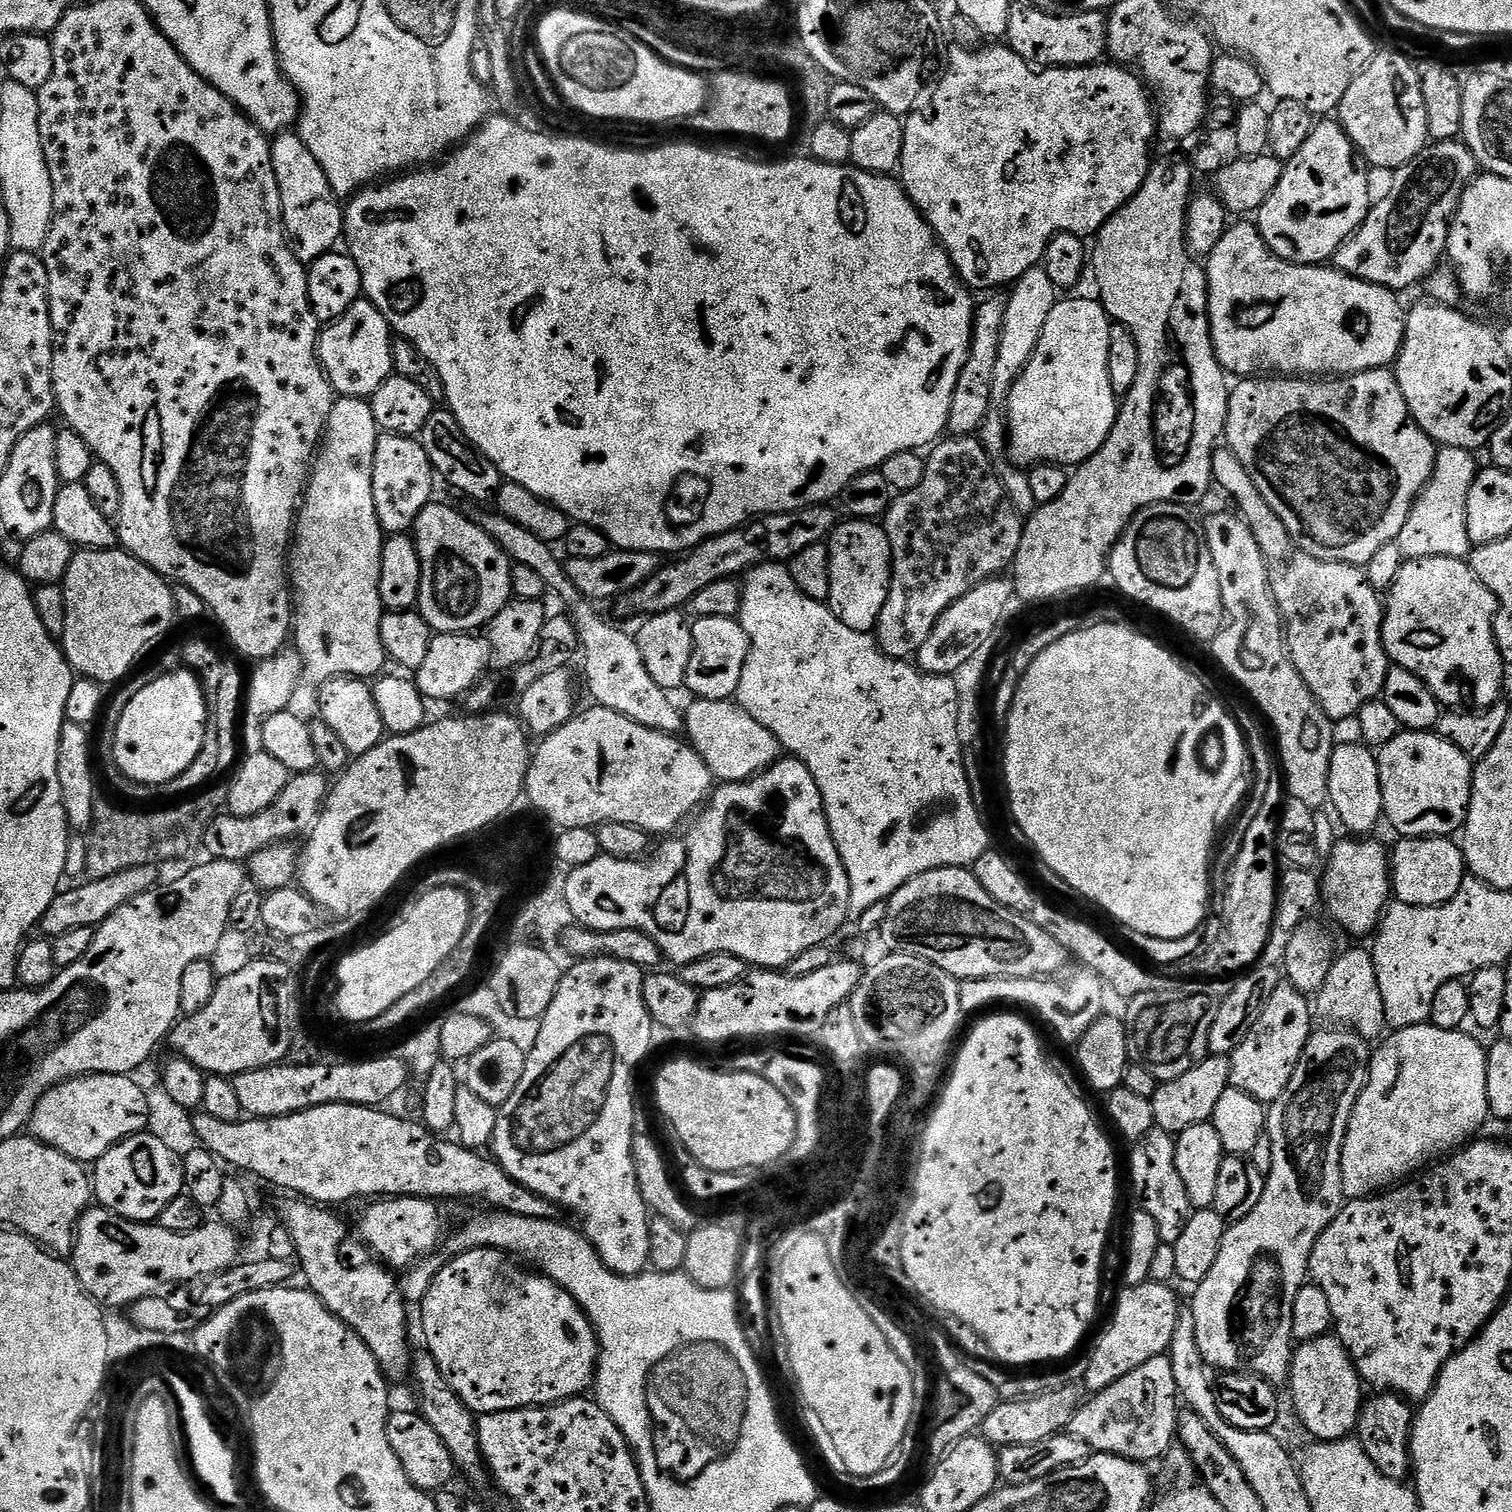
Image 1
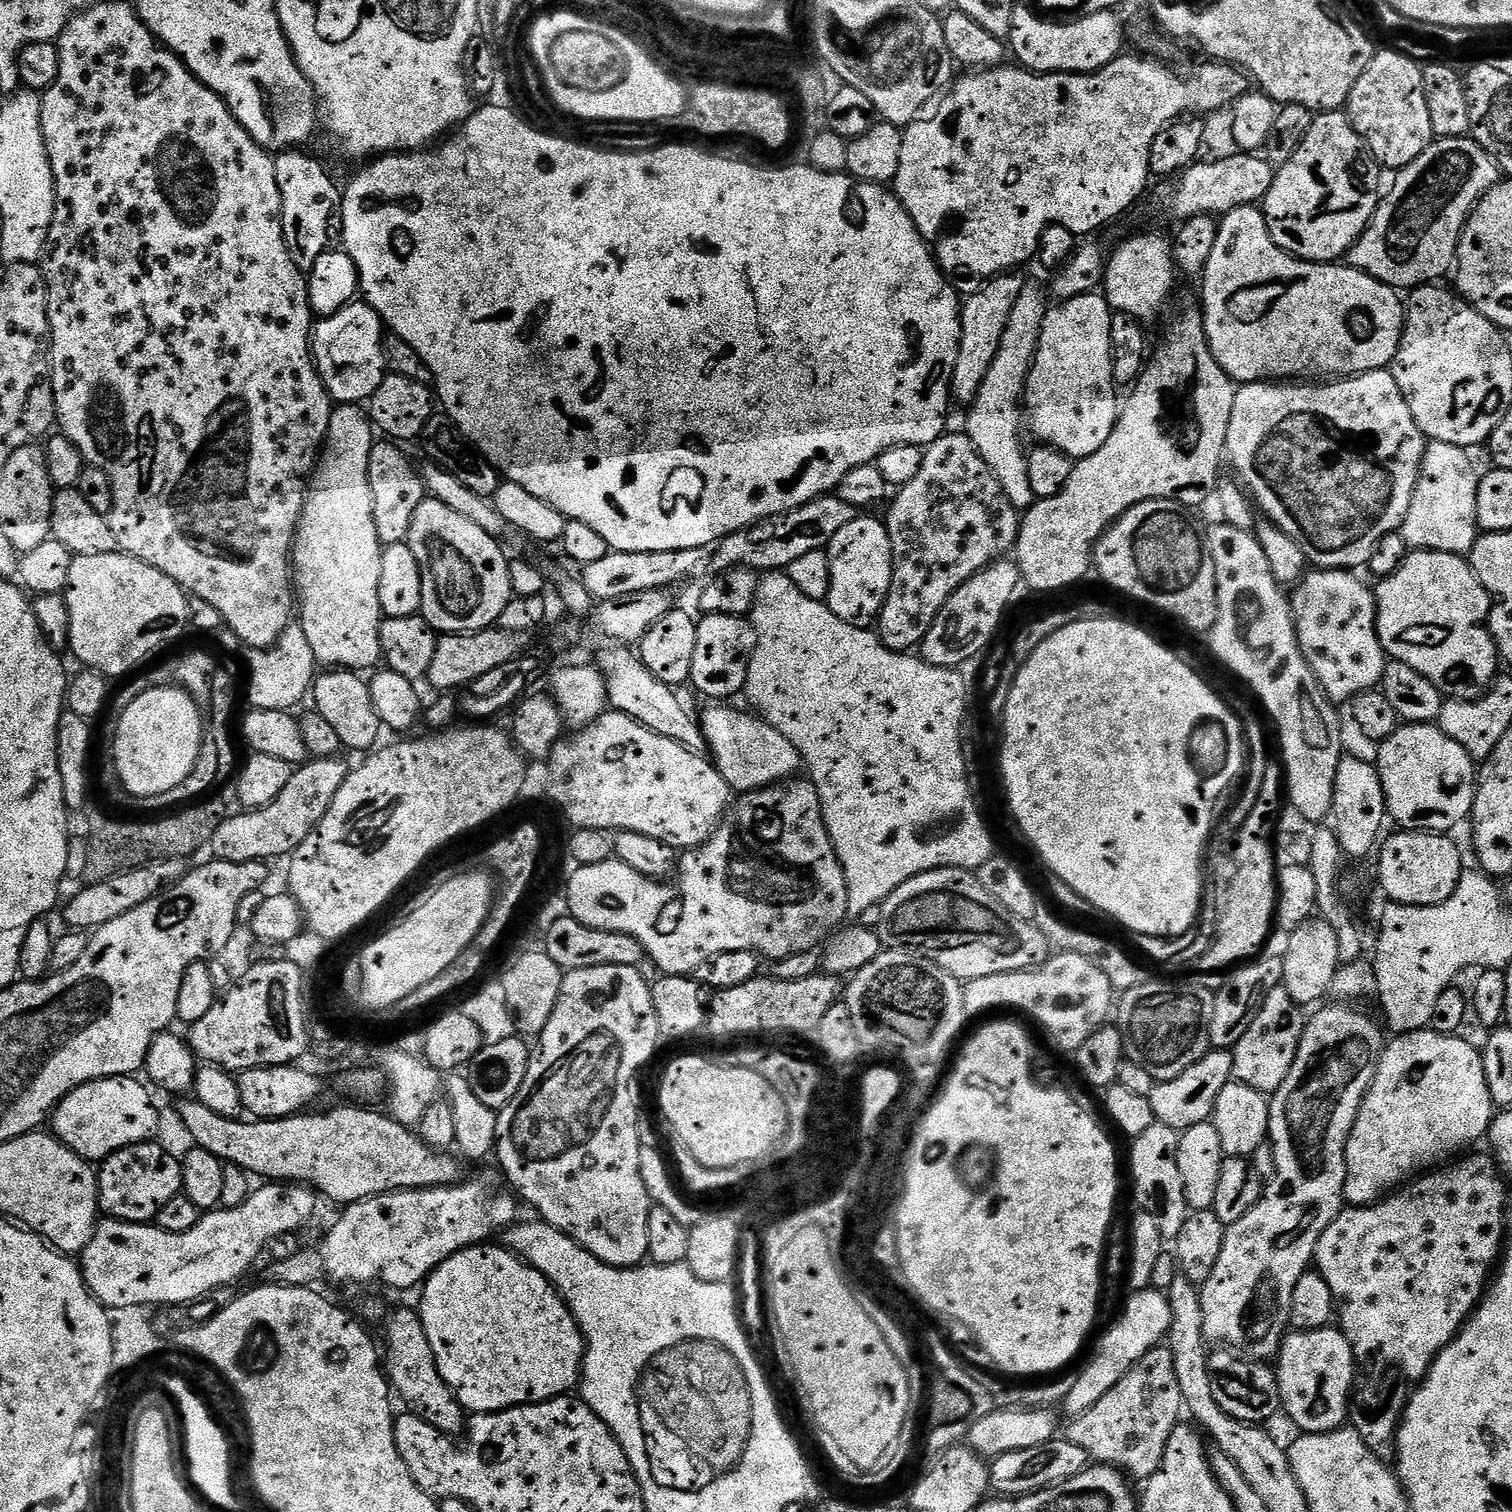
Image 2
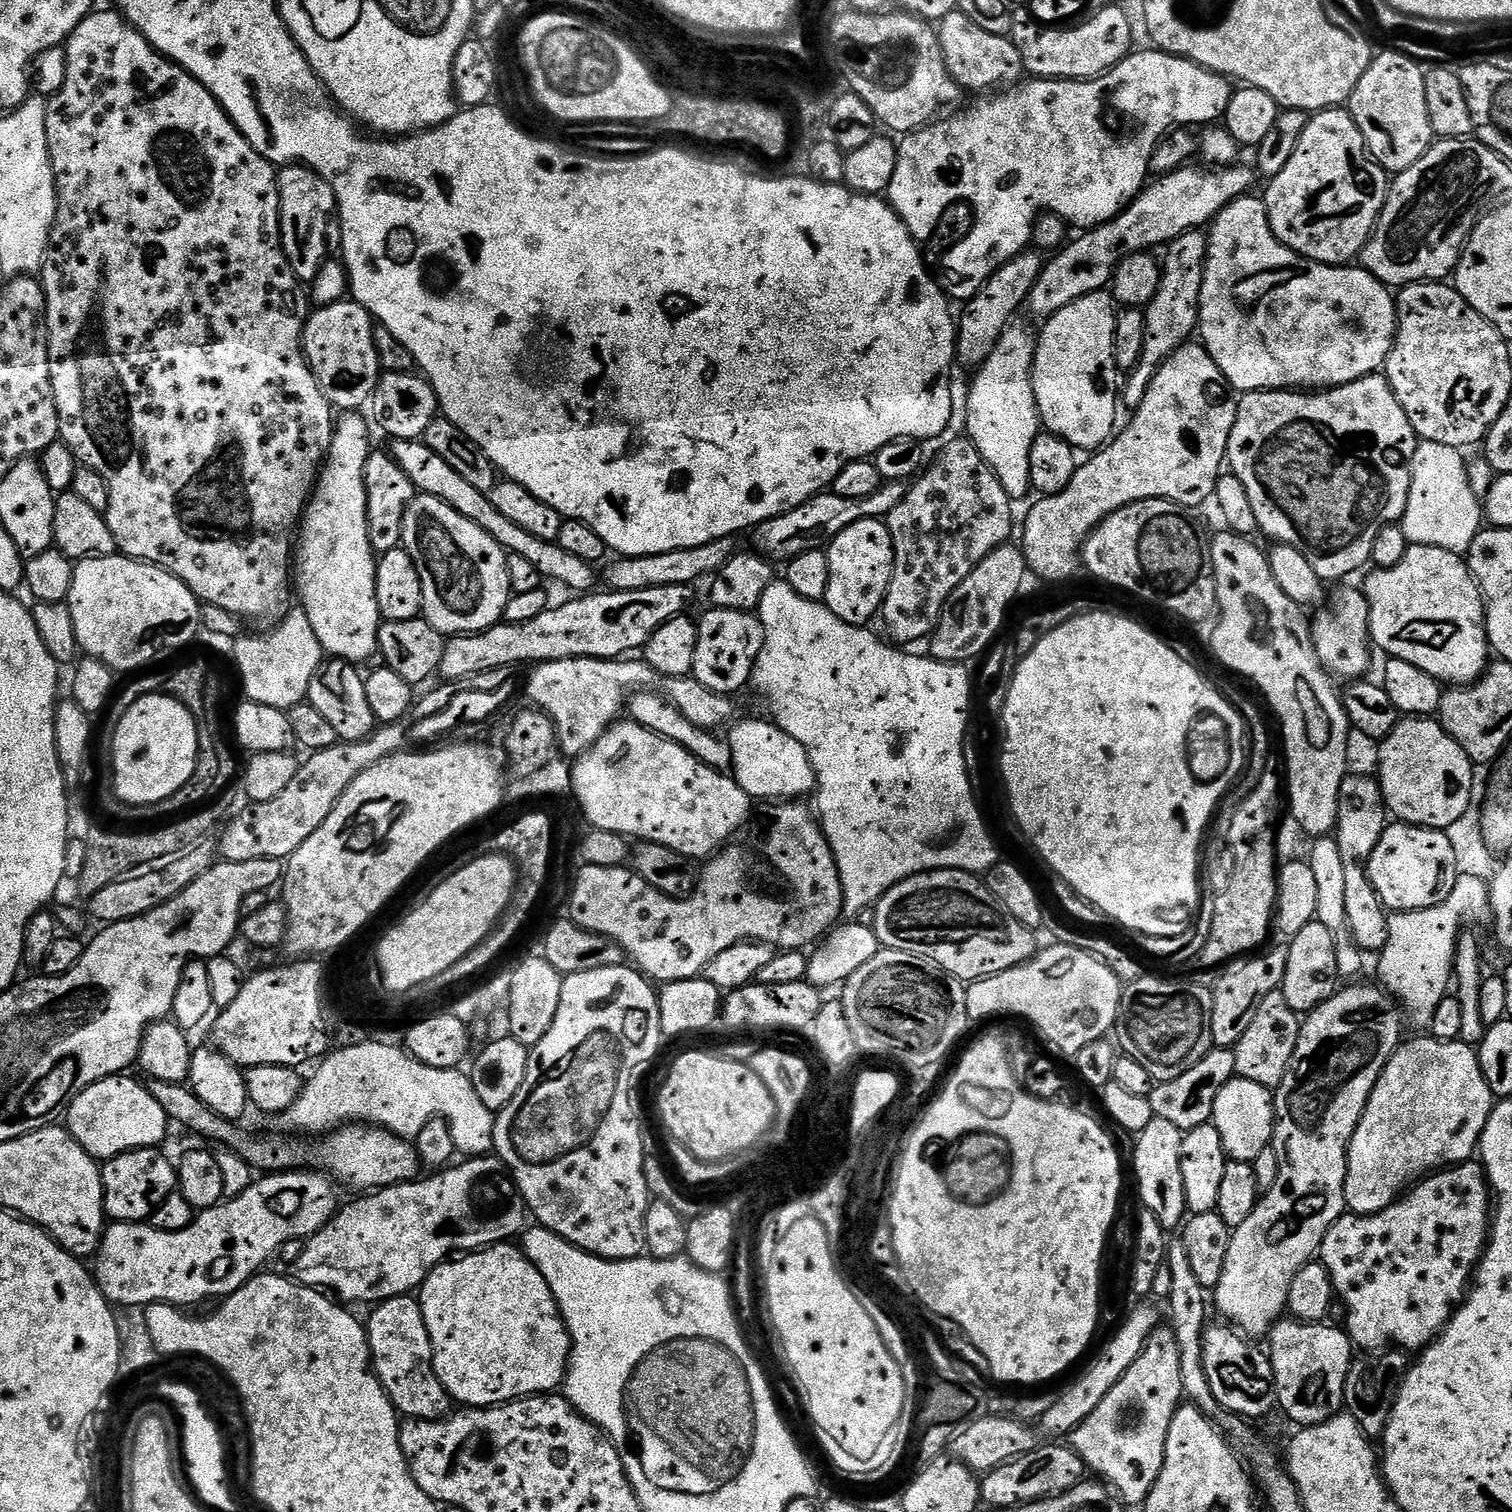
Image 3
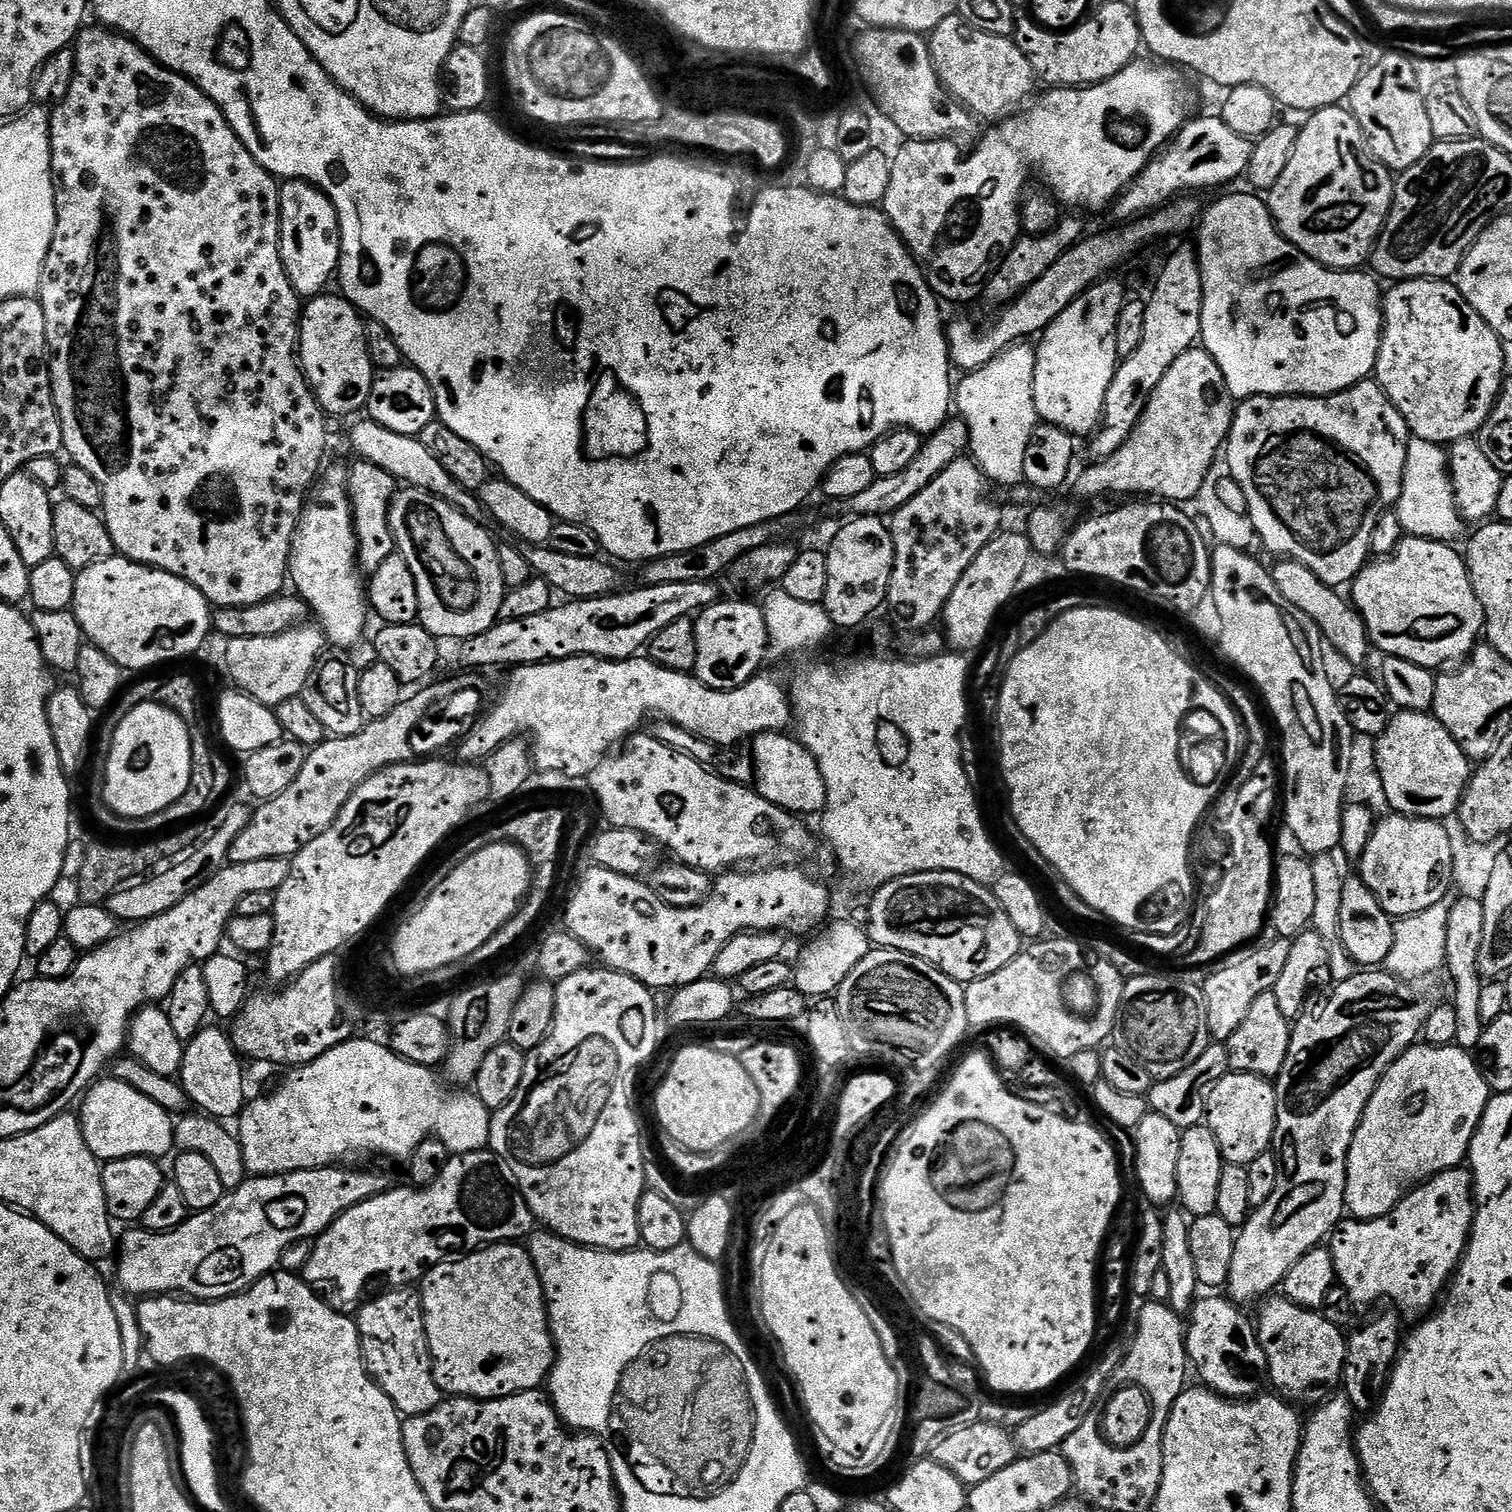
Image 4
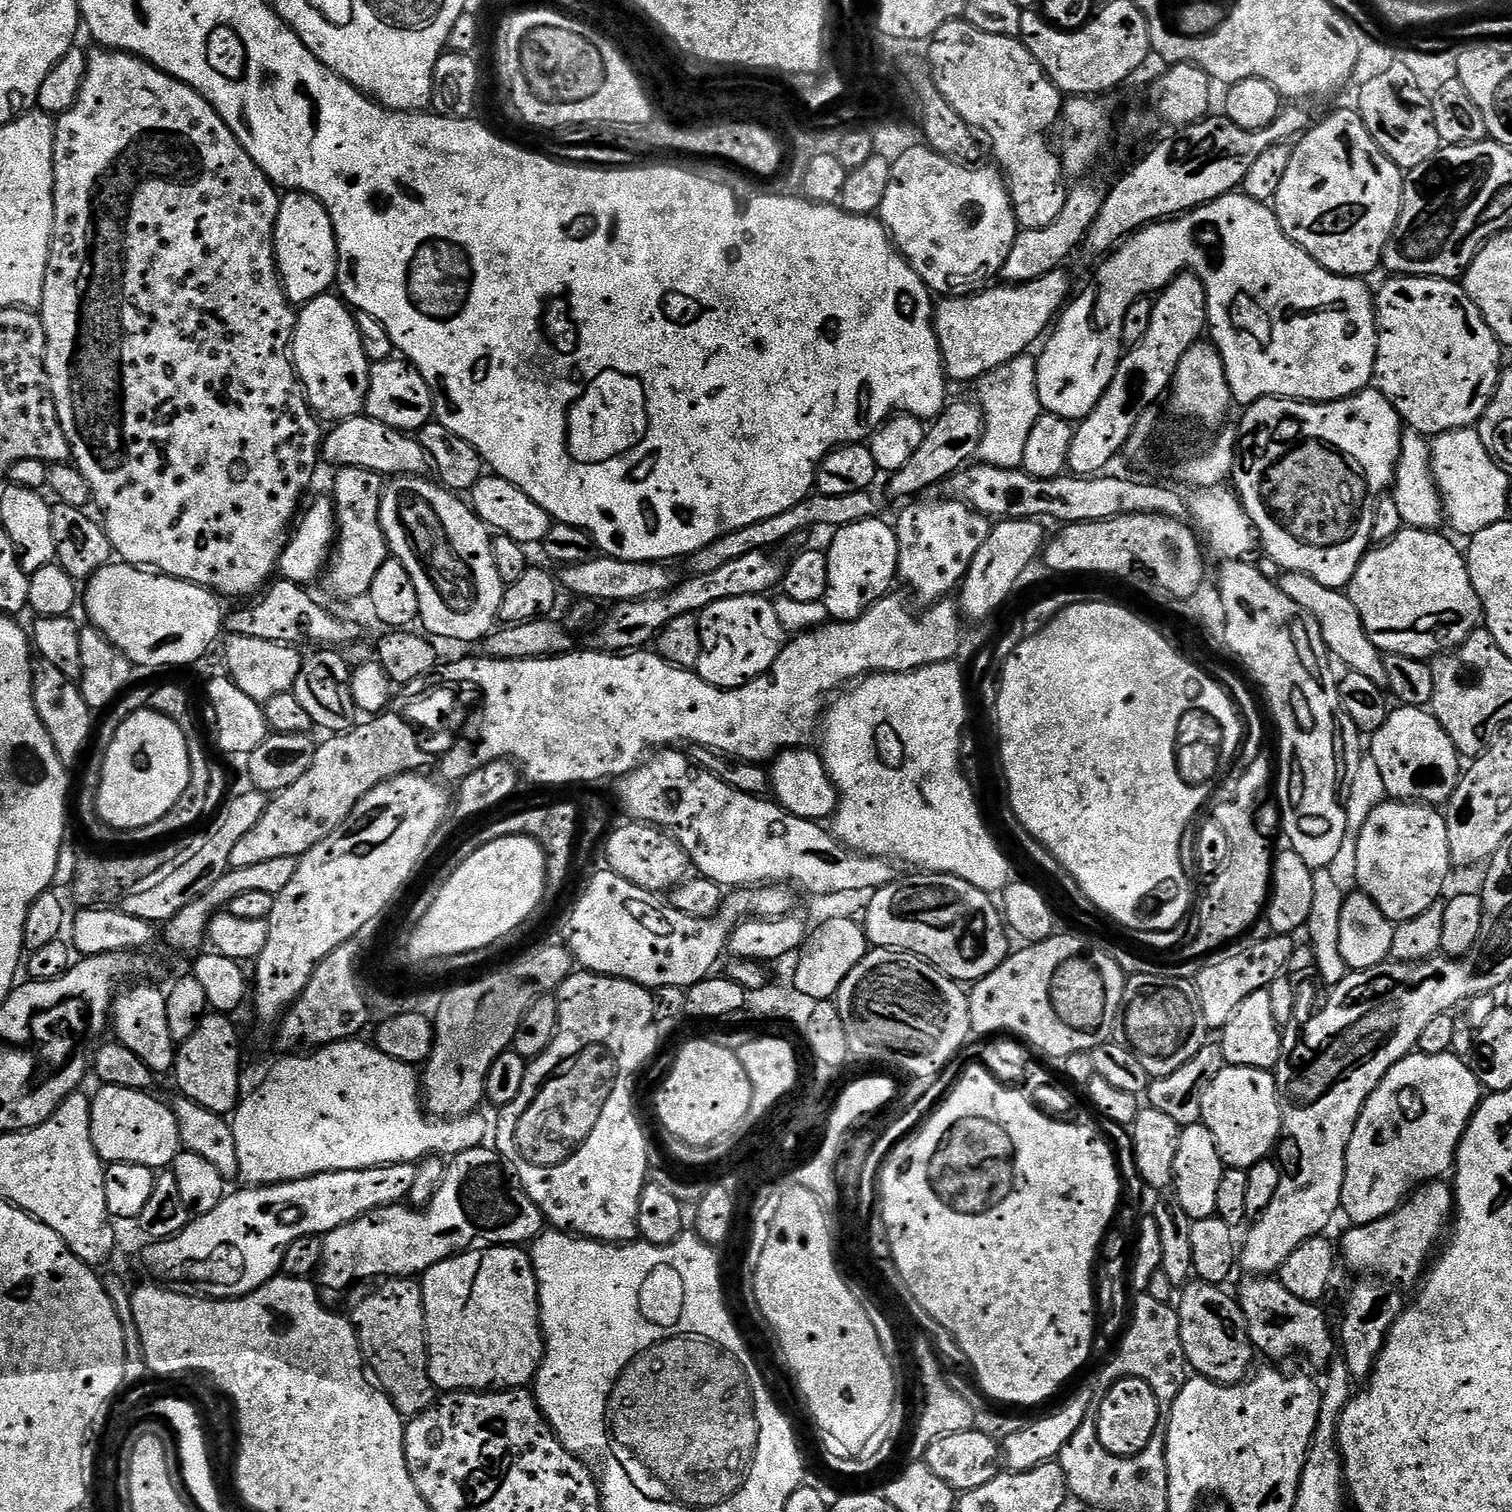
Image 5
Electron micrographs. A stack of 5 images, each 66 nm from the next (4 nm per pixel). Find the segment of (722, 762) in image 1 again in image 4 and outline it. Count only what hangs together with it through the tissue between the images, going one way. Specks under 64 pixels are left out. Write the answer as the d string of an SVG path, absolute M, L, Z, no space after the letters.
M764 732L763 735L755 737L751 741L750 759L754 773L754 791L762 798L766 798L766 802L777 804L785 812L793 814L823 813L826 802L826 782L822 782L822 770L818 770L818 762L814 762L814 754L810 754L810 750L806 750L806 746L800 743L795 735L788 735L784 732Z

